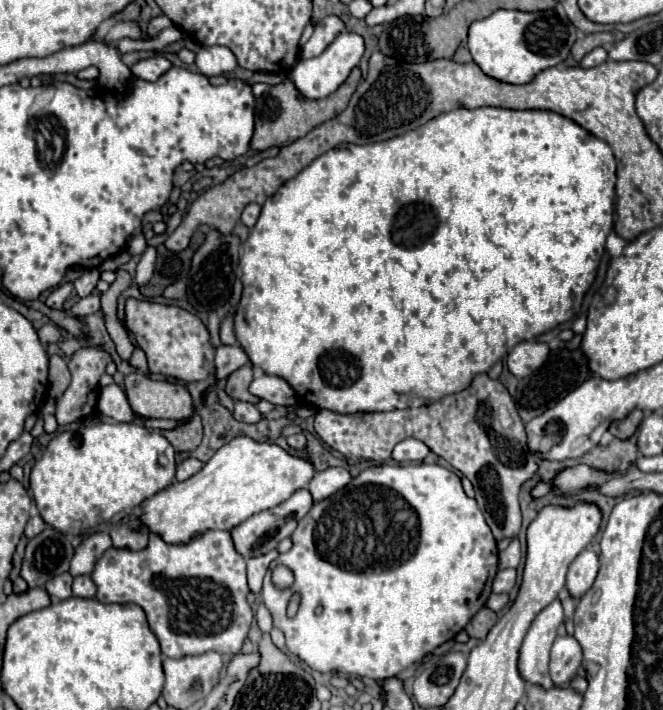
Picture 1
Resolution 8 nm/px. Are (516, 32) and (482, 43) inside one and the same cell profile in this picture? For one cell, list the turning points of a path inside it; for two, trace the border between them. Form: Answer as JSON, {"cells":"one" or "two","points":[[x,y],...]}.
{"cells":"one","points":[[480,35]]}

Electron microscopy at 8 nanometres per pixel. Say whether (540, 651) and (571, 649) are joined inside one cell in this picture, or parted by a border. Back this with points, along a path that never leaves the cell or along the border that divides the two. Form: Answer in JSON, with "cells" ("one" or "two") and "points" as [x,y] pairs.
{"cells":"two","points":[[556,686],[552,682],[552,679],[549,675],[549,659],[551,649],[553,646],[553,641],[556,640],[557,635]]}

